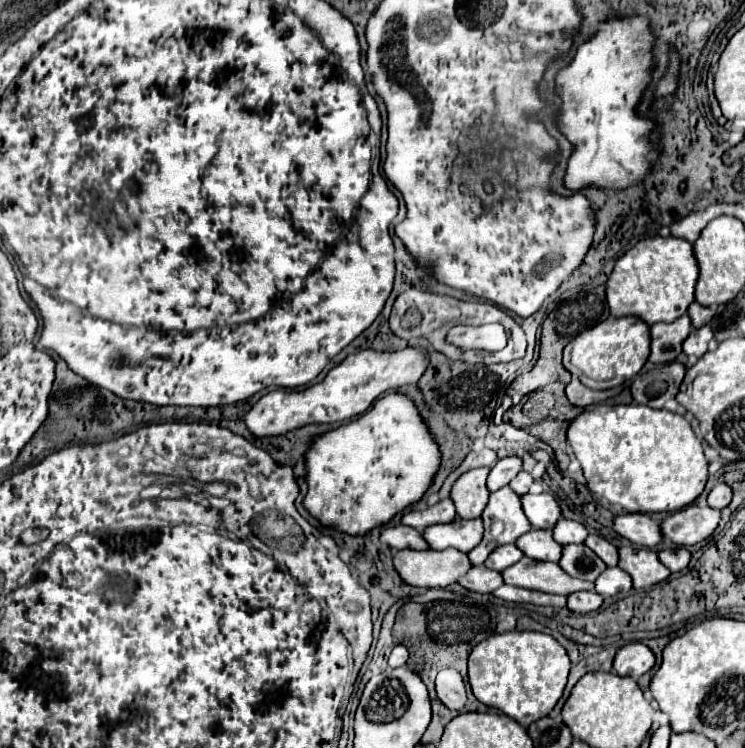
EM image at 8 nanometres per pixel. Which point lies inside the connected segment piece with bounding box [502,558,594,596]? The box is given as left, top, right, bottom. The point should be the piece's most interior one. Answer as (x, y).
(548, 577)

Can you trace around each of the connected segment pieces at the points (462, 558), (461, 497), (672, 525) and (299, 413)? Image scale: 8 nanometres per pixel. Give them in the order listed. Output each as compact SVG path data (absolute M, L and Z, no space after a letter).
M398 550L392 556L394 570L398 576L420 588L446 588L454 584L466 570L470 570L470 560L460 550Z
M482 466L482 468L474 468L464 472L450 490L450 498L456 506L456 514L460 514L460 518L480 518L482 510L486 508L486 500L488 500L488 488L486 488L486 476L488 476L490 468Z
M688 506L688 508L682 508L678 512L668 514L662 520L660 530L662 530L662 538L668 538L676 546L692 546L696 542L706 540L714 532L714 528L718 526L718 522L720 522L720 512L718 510L714 510L710 506Z
M404 348L398 352L374 352L362 350L344 358L338 366L334 366L326 378L314 386L304 390L272 390L262 396L250 412L244 416L248 430L256 438L266 436L284 436L296 428L306 424L334 424L342 420L350 420L368 410L368 406L388 390L396 390L400 386L408 386L420 380L428 364L424 350Z

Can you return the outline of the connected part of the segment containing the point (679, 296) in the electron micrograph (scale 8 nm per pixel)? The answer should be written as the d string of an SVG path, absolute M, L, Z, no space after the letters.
M646 238L622 254L606 282L606 302L610 316L636 316L648 326L656 322L674 322L694 302L694 286L698 280L698 262L692 244L682 238Z

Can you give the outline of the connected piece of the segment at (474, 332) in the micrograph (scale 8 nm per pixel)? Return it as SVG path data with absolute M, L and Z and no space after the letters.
M482 324L482 326L454 326L447 334L447 341L461 350L490 350L498 352L506 346L506 334L502 324Z

